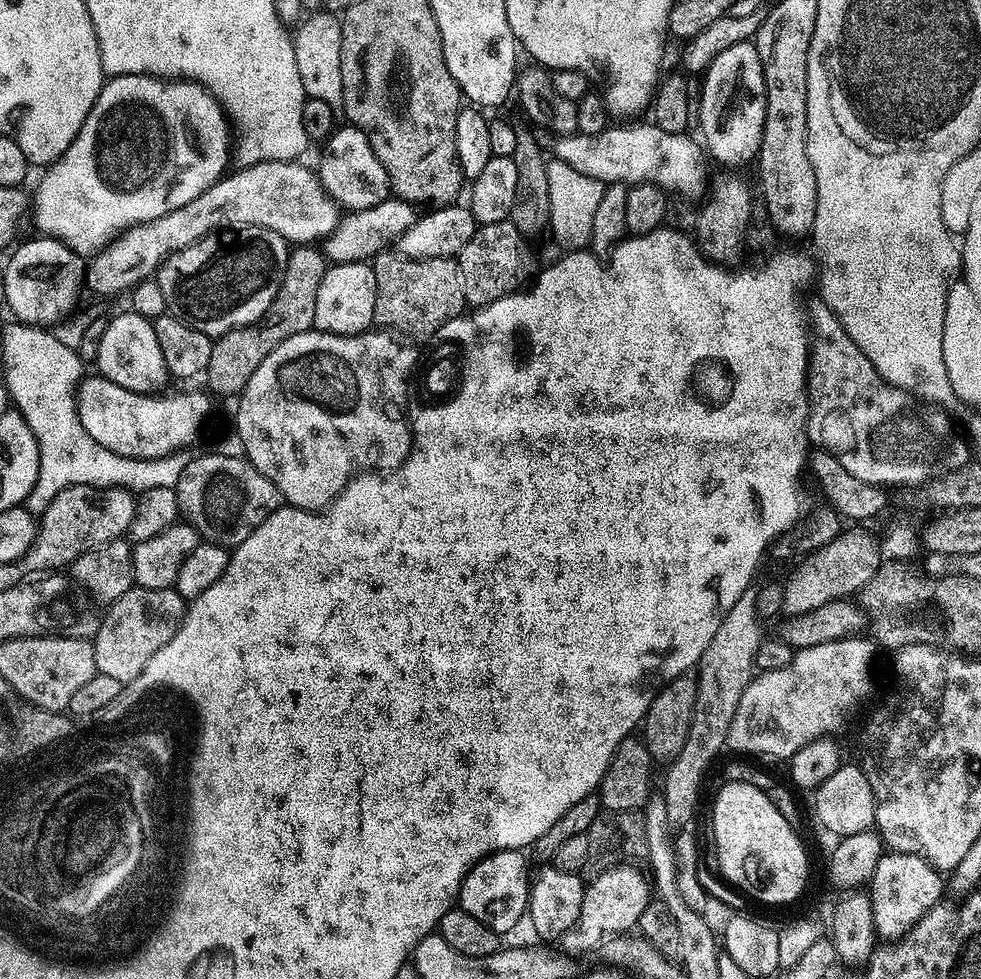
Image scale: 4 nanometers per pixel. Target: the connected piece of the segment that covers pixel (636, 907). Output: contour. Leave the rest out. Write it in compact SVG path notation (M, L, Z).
M612 866L599 873L593 884L589 883L584 889L582 898L582 914L578 914L578 922L562 938L563 951L588 952L600 943L611 941L617 936L631 933L639 925L642 910L650 903L650 880L636 868Z

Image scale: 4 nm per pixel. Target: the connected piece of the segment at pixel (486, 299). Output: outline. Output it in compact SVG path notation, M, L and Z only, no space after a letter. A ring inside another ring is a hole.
M511 219L494 222L492 225L479 225L474 238L466 242L458 257L462 270L462 290L466 290L467 303L472 306L489 304L521 291L537 271L536 256L528 244L531 244L529 237L521 234Z

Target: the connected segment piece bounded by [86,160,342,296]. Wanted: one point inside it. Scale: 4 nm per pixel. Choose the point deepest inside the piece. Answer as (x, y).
(285, 196)

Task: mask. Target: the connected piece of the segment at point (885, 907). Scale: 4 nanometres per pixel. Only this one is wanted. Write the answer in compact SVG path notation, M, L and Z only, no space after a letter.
M885 851L870 881L877 937L891 942L900 939L945 895L946 880L921 856L905 852Z

